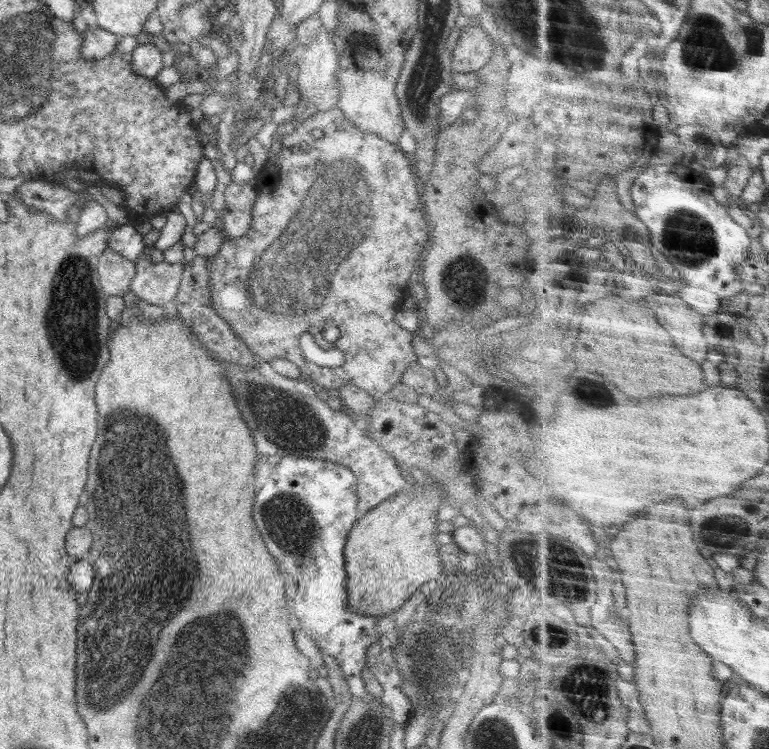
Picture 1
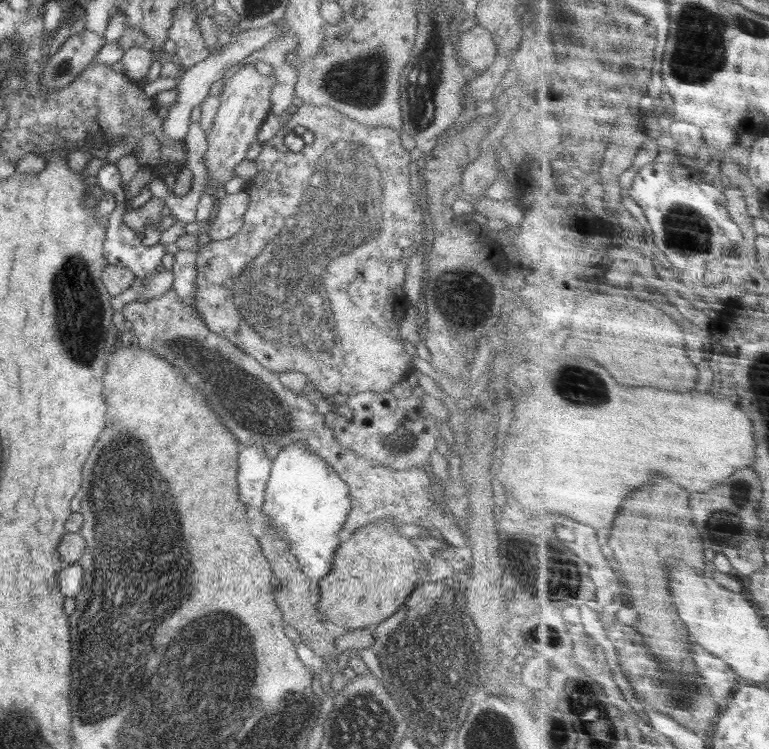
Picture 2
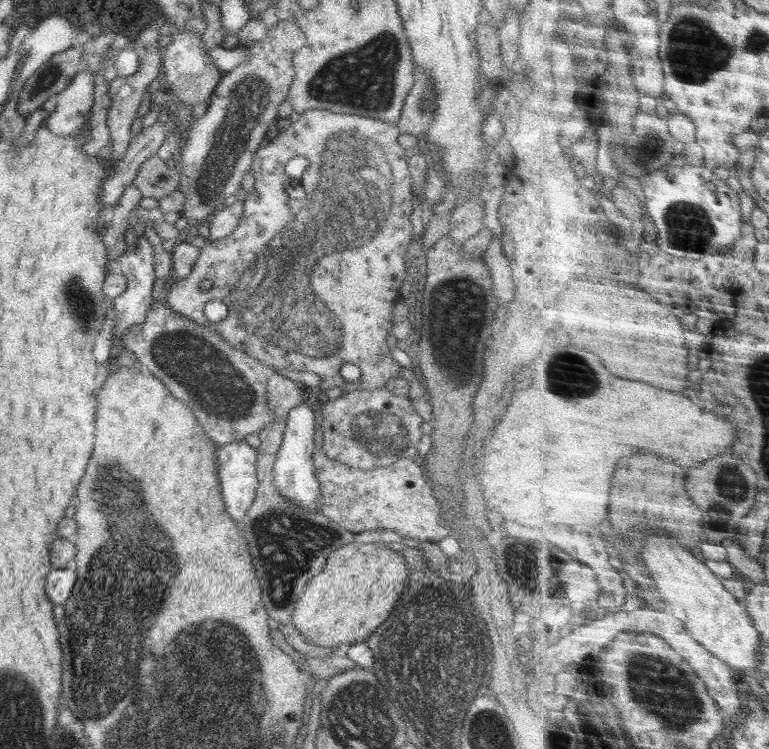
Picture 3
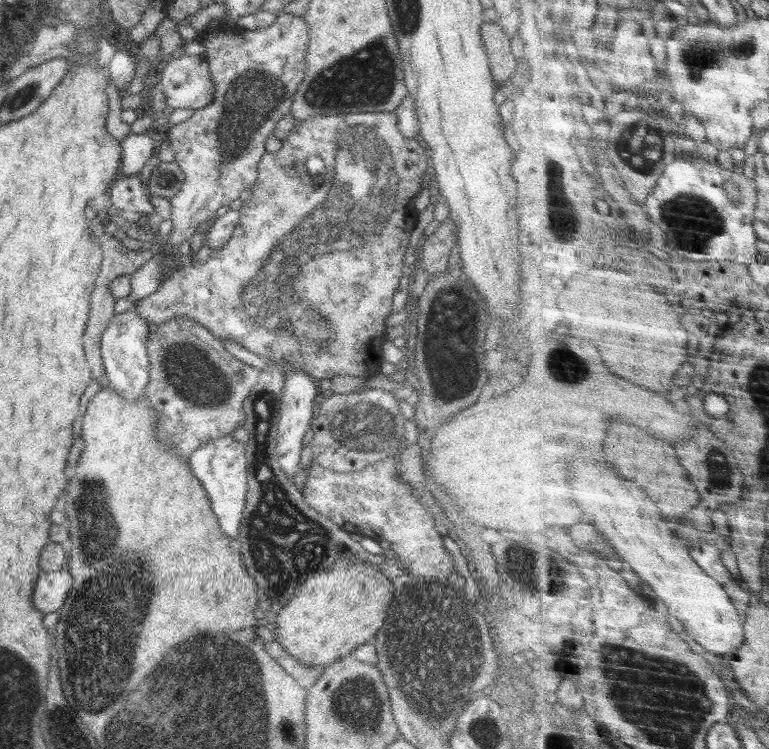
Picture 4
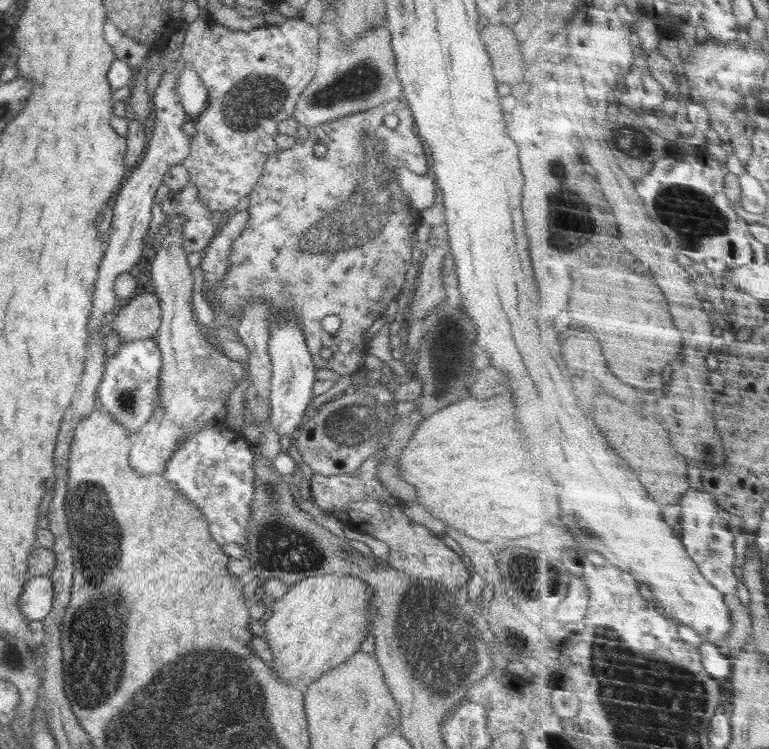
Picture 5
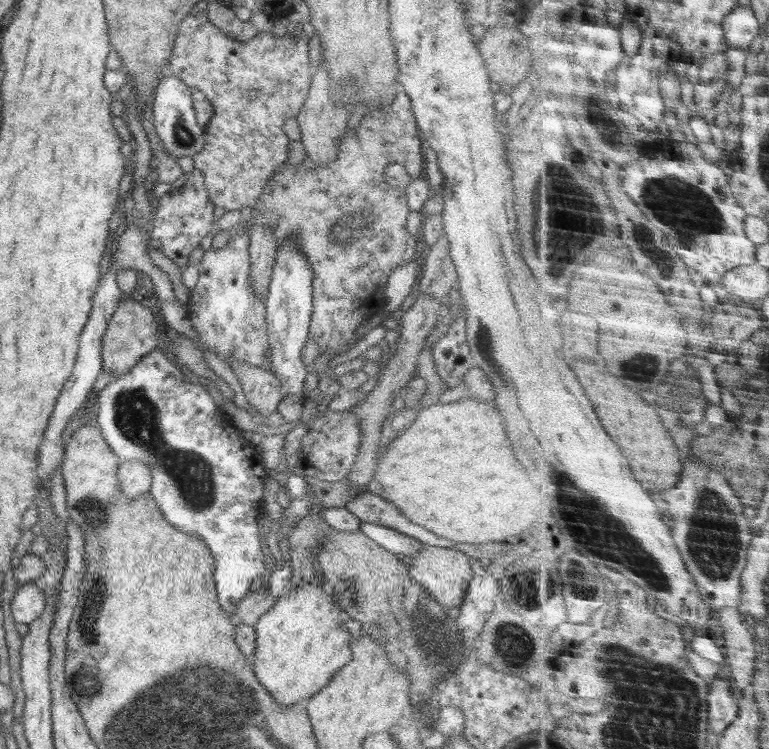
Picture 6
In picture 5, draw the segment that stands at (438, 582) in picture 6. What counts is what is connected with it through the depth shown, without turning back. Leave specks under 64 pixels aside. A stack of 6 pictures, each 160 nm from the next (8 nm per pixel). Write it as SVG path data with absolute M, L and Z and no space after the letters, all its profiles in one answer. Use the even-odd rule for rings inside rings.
M382 451L370 456L357 470L357 475L324 476L313 473L311 478L312 500L322 512L335 516L352 531L369 534L388 544L389 563L408 576L420 577L444 584L456 592L468 582L469 572L463 560L428 528L414 523L403 511L404 503L394 497L376 476Z

